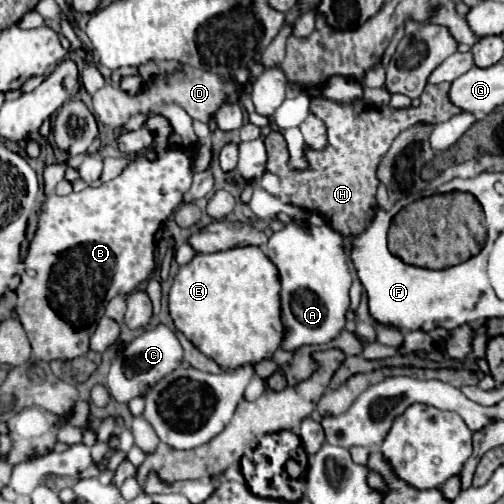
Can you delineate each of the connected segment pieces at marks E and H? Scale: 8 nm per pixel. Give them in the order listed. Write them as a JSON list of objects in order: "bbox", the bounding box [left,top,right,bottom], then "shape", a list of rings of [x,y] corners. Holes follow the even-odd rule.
[{"bbox":[168,246,284,370],"shape":[[[236,246],[224,252],[196,254],[188,264],[180,266],[168,294],[168,308],[174,326],[202,354],[206,354],[226,370],[272,358],[274,350],[280,346],[280,336],[284,334],[284,326],[280,320],[278,268],[258,246]]]},{"bbox":[264,84,460,238],"shape":[[[428,84],[422,92],[422,104],[418,108],[388,108],[388,106],[374,106],[368,102],[352,102],[352,104],[338,104],[328,100],[324,96],[314,96],[310,112],[314,116],[320,116],[320,120],[328,126],[328,146],[322,152],[306,150],[306,158],[310,162],[310,170],[296,172],[288,168],[288,150],[282,134],[270,132],[264,138],[266,150],[268,150],[268,162],[266,170],[274,172],[282,180],[282,192],[280,198],[286,204],[318,212],[336,232],[340,232],[344,238],[358,236],[368,228],[372,216],[376,214],[376,170],[382,162],[382,156],[388,152],[392,140],[406,130],[408,126],[416,122],[444,122],[450,116],[458,114],[460,108],[454,104],[448,104],[448,88],[450,84]],[[388,112],[392,112],[392,120],[388,118]],[[328,116],[328,118],[326,118]]]}]

